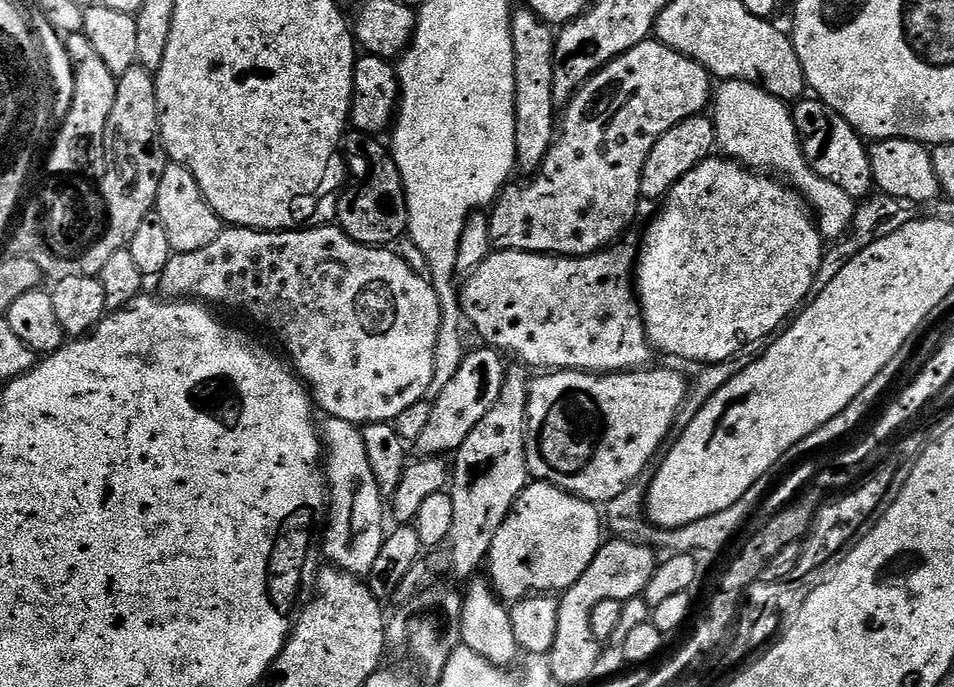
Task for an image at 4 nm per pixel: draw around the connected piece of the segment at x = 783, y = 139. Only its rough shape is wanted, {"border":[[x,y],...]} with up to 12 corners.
{"border":[[747,80],[715,89],[727,159],[787,181],[821,236],[852,220],[846,190],[808,165],[789,105]]}

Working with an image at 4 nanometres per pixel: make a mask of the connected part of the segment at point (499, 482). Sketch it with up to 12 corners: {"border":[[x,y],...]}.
{"border":[[505,371],[500,401],[450,472],[443,549],[467,581],[530,483],[530,372]]}

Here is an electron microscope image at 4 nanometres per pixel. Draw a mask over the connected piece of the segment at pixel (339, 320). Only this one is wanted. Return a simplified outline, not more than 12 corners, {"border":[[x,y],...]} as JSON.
{"border":[[228,226],[168,298],[265,324],[317,409],[428,396],[440,295],[338,226]]}

